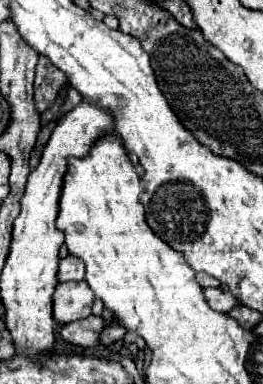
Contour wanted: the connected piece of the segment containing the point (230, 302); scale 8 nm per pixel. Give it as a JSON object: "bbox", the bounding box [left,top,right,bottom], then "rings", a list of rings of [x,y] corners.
{"bbox":[204,287,238,313],"rings":[[[206,287],[204,289],[204,297],[206,297],[206,301],[208,301],[208,305],[212,309],[222,311],[222,313],[228,313],[232,307],[238,305],[236,297],[226,289],[210,289],[210,287]]]}

